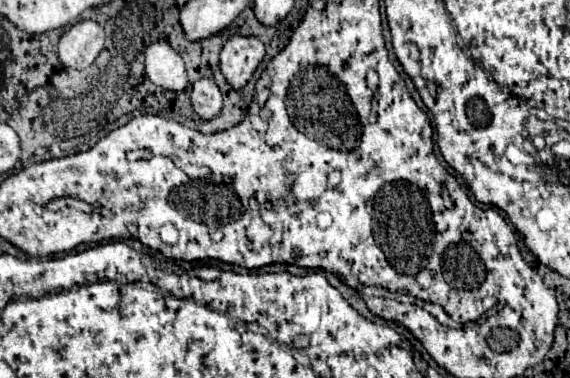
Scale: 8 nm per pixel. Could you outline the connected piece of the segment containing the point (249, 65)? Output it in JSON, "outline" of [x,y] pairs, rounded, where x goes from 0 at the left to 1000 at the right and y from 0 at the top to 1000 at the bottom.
{"outline":[[[407,95],[386,138],[386,185],[411,238],[421,238],[463,159],[463,116],[446,95]]]}

